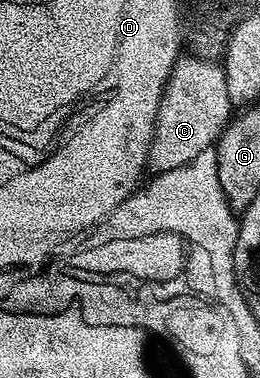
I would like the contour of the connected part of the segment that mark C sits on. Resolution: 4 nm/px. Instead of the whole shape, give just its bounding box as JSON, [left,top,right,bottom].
[146,59,234,176]

